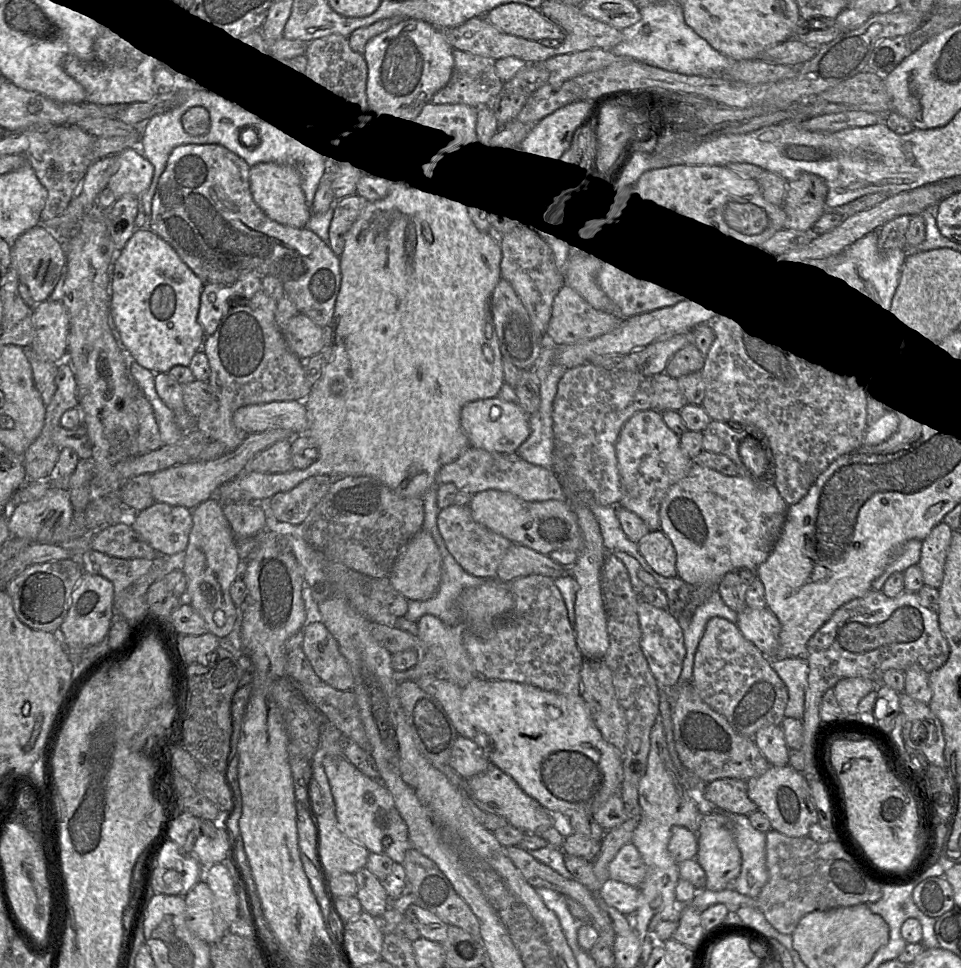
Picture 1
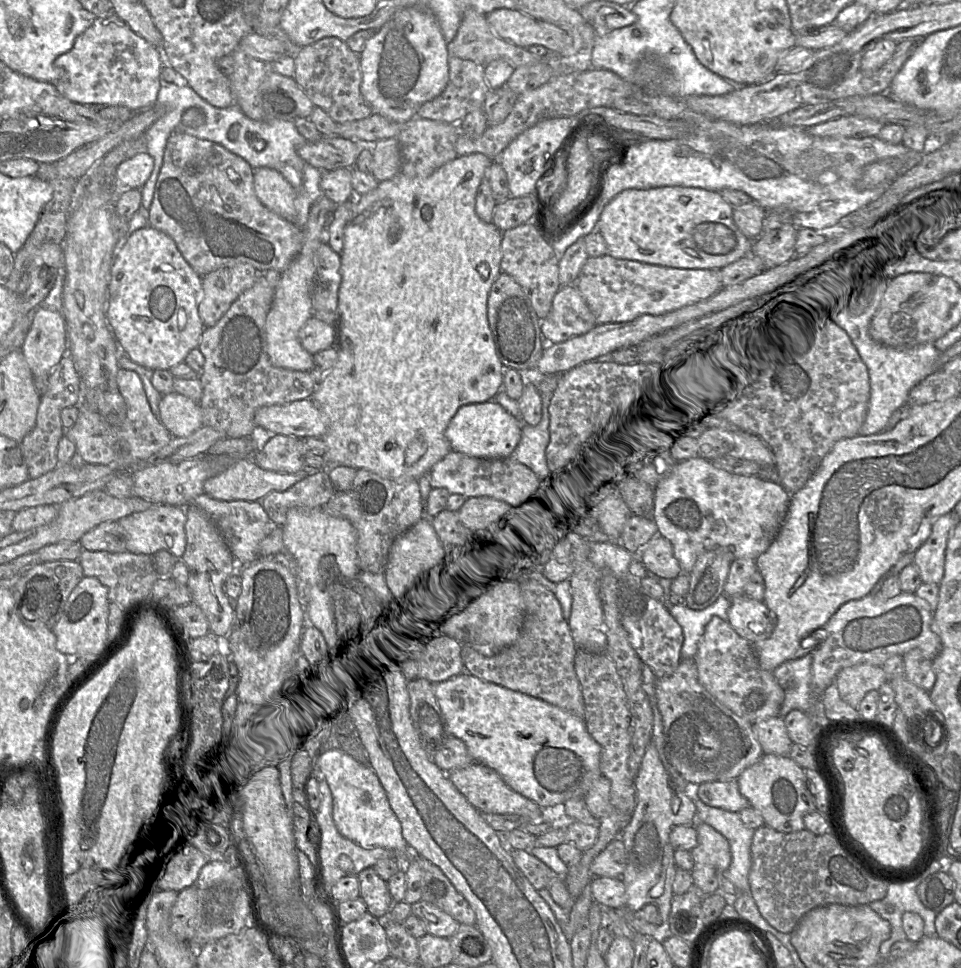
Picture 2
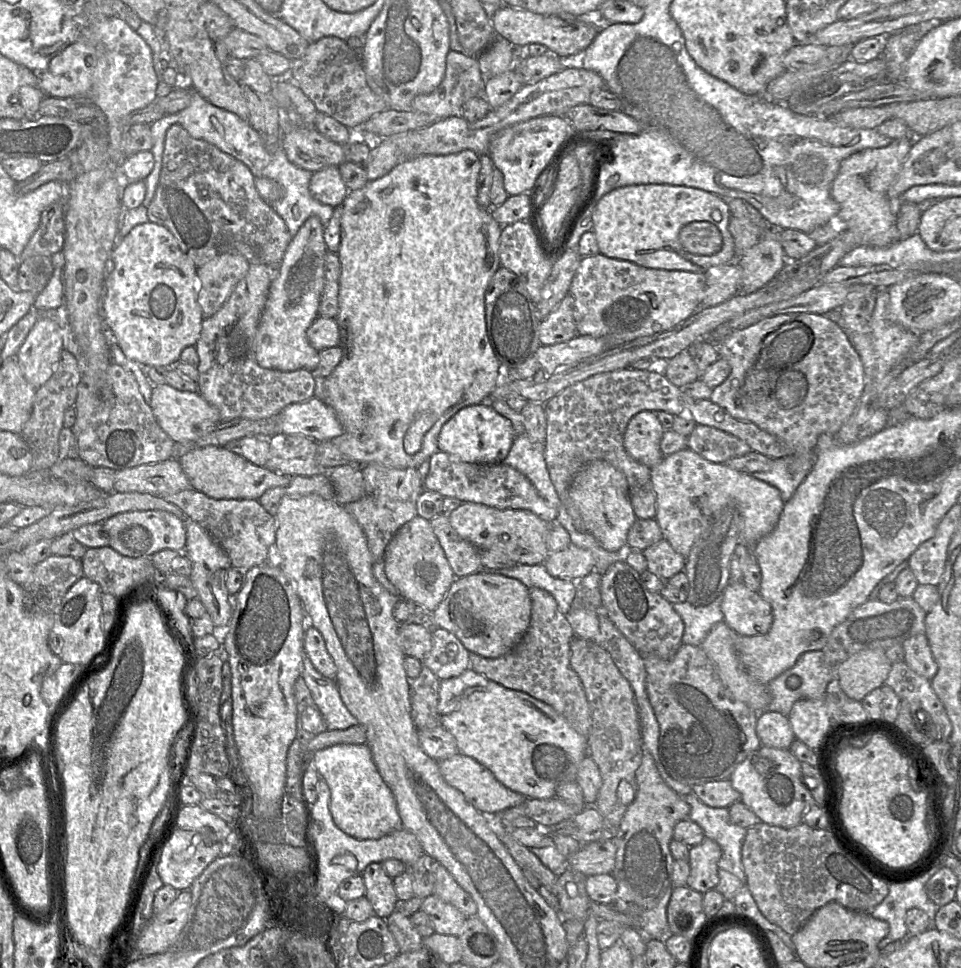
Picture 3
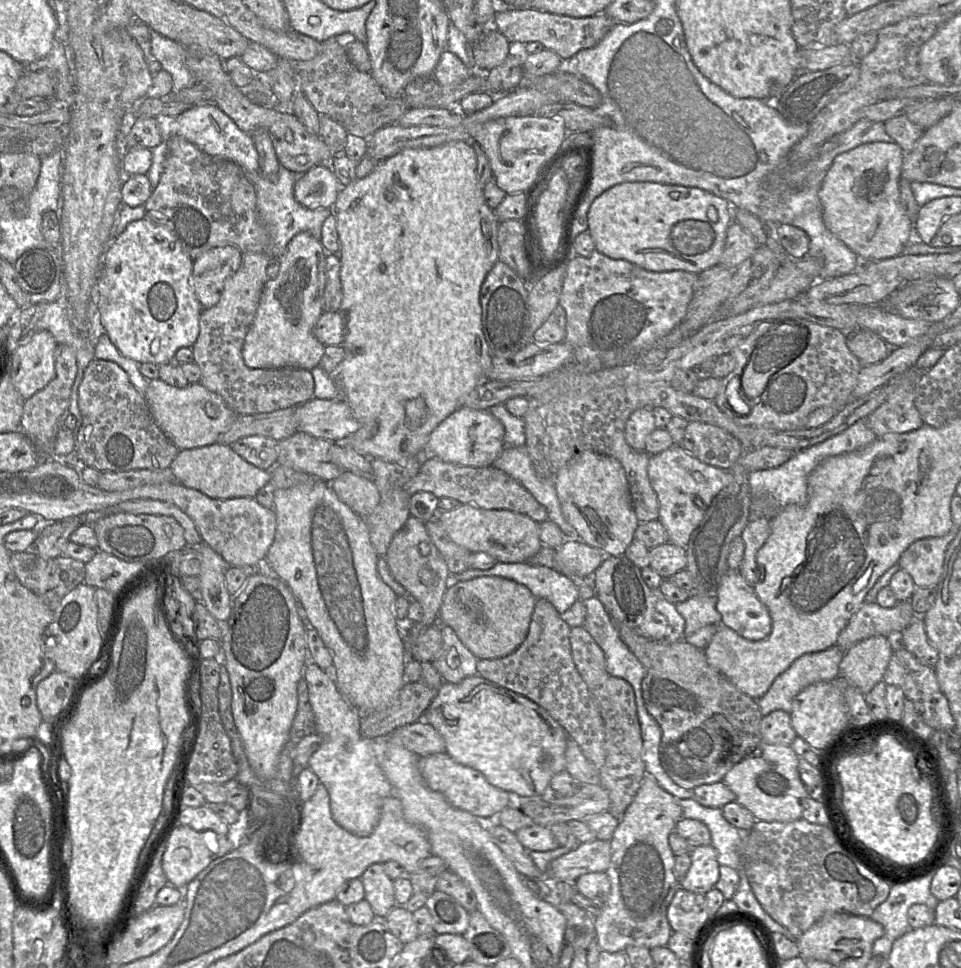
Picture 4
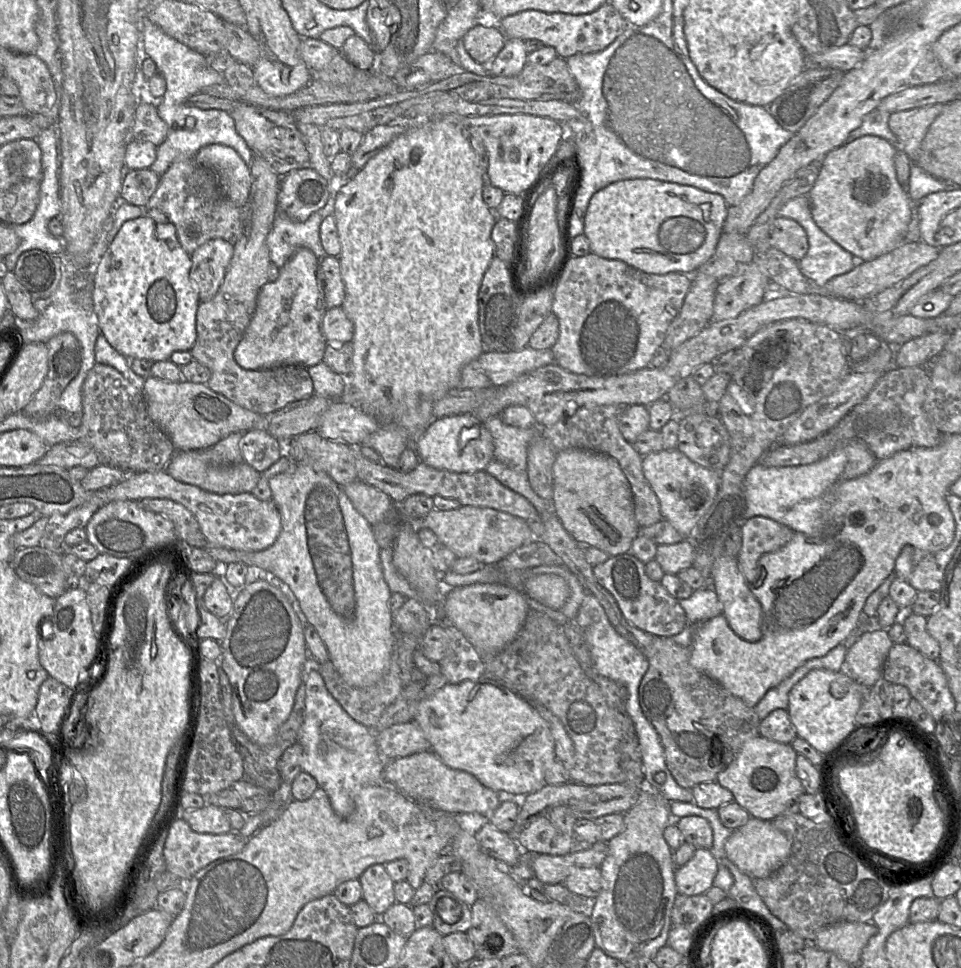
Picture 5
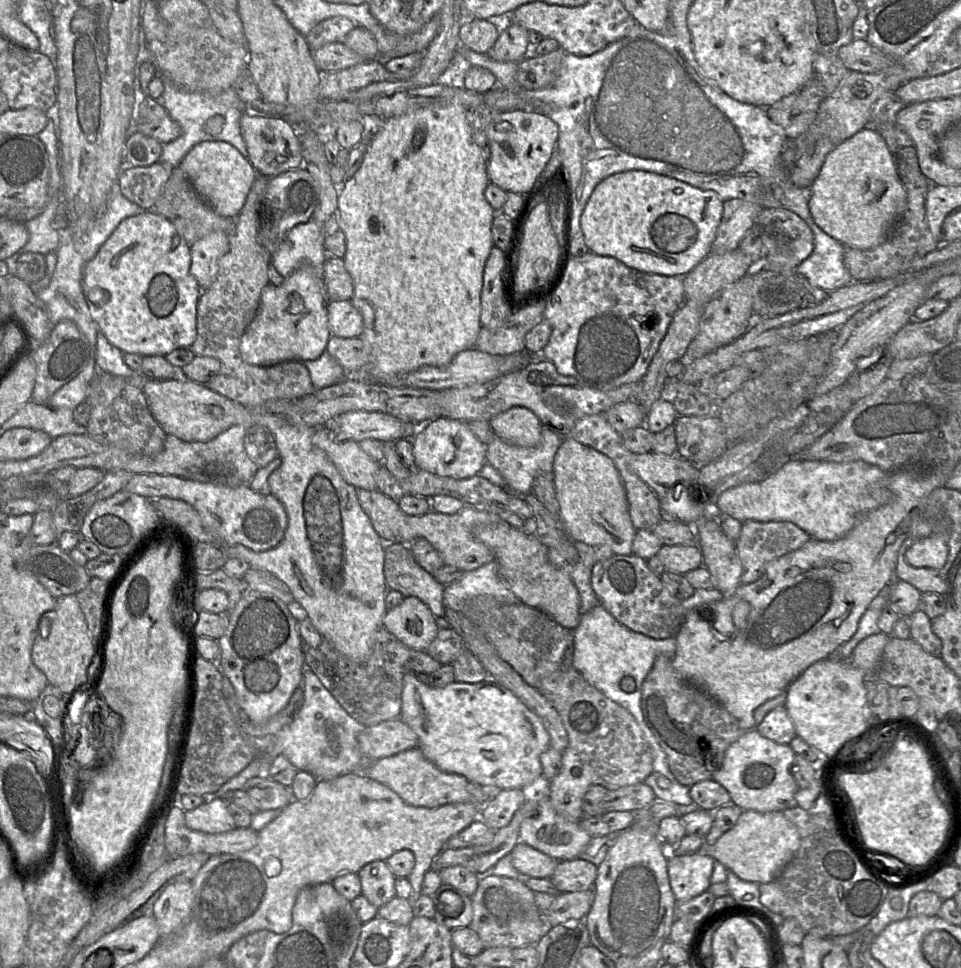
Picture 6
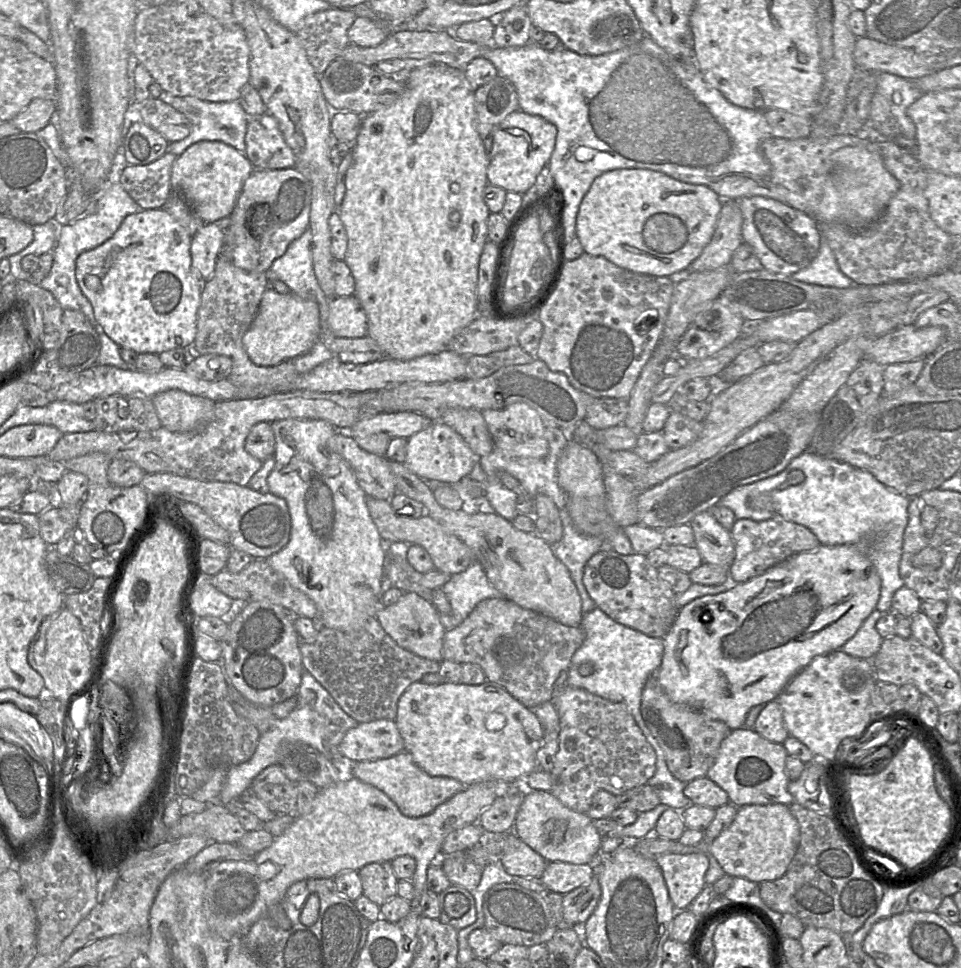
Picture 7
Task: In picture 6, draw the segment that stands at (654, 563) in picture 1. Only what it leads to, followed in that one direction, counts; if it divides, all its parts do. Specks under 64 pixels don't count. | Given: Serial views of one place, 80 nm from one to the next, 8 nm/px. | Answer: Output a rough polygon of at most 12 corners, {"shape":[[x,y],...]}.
{"shape":[[697,544],[663,545],[665,570],[682,575],[703,565]]}

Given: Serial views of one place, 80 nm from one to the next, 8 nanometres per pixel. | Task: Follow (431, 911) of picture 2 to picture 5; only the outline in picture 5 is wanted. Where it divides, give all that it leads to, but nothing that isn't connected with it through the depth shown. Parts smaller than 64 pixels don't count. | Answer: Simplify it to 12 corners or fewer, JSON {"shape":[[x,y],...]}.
{"shape":[[437,887],[428,905],[441,935],[467,932],[471,908]]}

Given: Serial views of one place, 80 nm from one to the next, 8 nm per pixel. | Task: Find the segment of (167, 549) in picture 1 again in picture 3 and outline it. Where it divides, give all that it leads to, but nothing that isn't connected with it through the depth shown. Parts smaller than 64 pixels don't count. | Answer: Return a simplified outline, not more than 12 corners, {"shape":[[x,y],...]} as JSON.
{"shape":[[167,511],[123,512],[102,525],[123,556],[186,547],[185,522]]}

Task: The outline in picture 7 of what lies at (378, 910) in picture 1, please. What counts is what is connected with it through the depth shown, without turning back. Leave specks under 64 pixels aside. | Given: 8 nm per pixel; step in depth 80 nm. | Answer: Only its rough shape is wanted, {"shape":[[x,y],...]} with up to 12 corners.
{"shape":[[391,862],[358,870],[367,898],[381,906],[397,895]]}

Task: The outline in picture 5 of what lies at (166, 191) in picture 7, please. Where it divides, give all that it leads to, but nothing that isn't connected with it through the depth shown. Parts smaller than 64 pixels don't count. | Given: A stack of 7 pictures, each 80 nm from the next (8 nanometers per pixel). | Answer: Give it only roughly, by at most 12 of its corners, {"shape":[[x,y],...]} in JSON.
{"shape":[[150,168],[128,170],[121,201],[144,208],[160,178]]}

